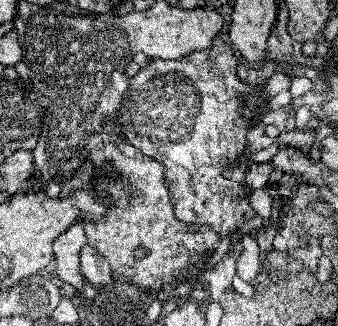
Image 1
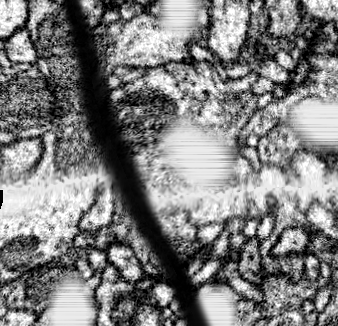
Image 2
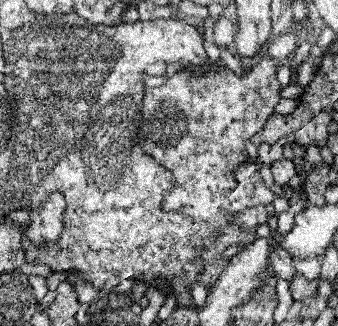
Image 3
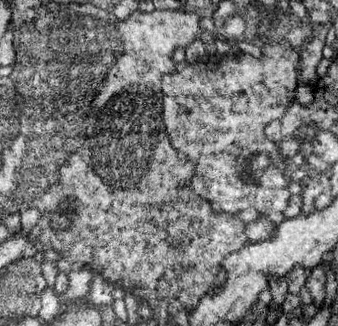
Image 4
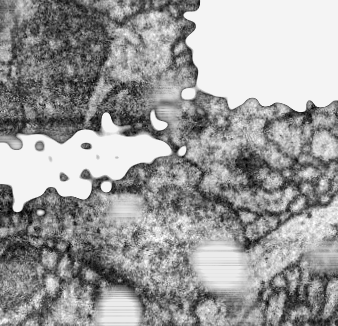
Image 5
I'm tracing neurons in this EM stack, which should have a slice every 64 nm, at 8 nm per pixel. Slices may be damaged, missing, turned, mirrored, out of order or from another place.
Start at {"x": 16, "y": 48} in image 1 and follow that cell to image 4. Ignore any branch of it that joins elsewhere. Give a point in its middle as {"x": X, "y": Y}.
{"x": 2, "y": 51}

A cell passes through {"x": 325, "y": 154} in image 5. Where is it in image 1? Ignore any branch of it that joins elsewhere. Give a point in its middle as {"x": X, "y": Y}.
{"x": 335, "y": 154}

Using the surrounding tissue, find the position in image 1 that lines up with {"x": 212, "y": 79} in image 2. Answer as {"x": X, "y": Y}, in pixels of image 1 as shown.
{"x": 232, "y": 70}

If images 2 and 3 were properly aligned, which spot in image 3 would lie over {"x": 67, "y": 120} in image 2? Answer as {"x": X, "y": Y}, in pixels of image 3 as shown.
{"x": 24, "y": 142}

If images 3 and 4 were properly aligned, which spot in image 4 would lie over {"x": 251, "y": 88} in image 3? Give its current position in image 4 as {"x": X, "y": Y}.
{"x": 266, "y": 78}

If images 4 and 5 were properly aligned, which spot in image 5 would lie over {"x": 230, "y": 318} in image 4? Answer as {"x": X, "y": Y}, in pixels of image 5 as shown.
{"x": 229, "y": 311}

